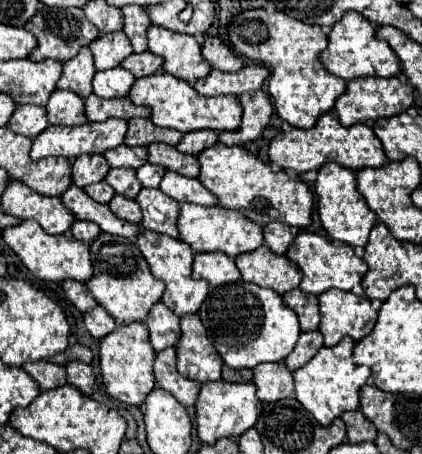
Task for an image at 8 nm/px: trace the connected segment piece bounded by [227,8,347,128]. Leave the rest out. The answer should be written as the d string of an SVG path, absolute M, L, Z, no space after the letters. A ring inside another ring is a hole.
M245 10L239 16L235 16L235 20L229 26L229 44L233 46L233 50L253 62L261 62L265 64L271 74L269 74L269 96L277 108L277 114L281 120L289 122L295 128L313 128L317 118L327 114L329 110L333 110L335 100L345 92L347 82L343 78L333 76L329 70L325 70L325 66L321 64L321 52L323 48L327 48L327 34L323 28L319 26L307 26L283 12L275 12L275 14L267 14L265 10Z

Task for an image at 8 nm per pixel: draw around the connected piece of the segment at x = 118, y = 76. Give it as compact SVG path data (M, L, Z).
M121 66L103 70L103 72L97 72L93 78L93 92L101 98L123 98L129 94L135 80L137 78Z

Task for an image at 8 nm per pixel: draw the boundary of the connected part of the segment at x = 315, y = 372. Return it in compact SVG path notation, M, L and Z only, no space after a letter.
M343 338L337 346L321 348L315 358L311 358L303 368L293 372L297 400L315 416L321 426L331 424L343 412L359 408L359 390L367 384L371 370L367 366L357 366L353 362L355 340Z

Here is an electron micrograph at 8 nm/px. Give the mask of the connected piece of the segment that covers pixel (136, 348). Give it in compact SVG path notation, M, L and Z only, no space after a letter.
M143 322L119 326L115 332L101 340L101 372L103 384L107 392L117 398L119 402L141 406L147 398L147 392L155 388L155 374L153 374L153 360L157 352L151 348L149 332Z

